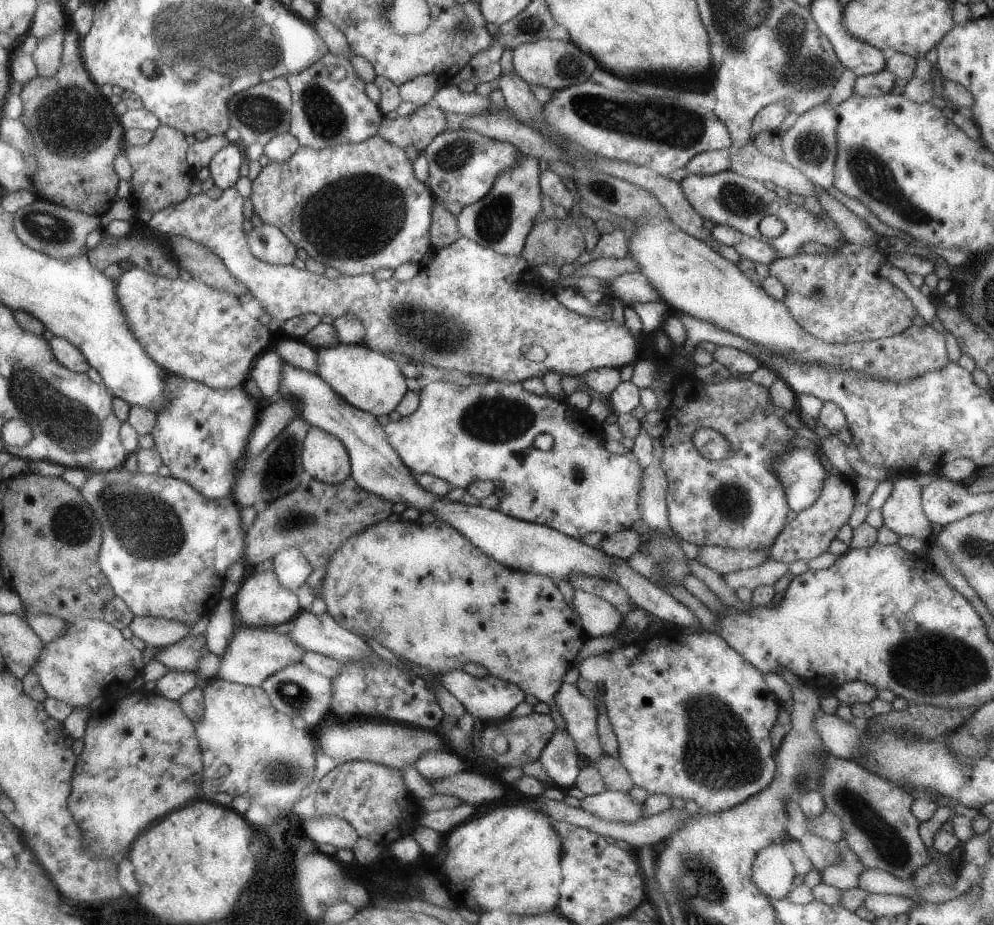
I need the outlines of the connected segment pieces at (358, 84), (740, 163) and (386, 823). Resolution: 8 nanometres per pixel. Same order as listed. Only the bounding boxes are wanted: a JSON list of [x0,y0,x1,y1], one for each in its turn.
[[285,52,383,150],[730,142,816,198],[314,761,423,845]]

